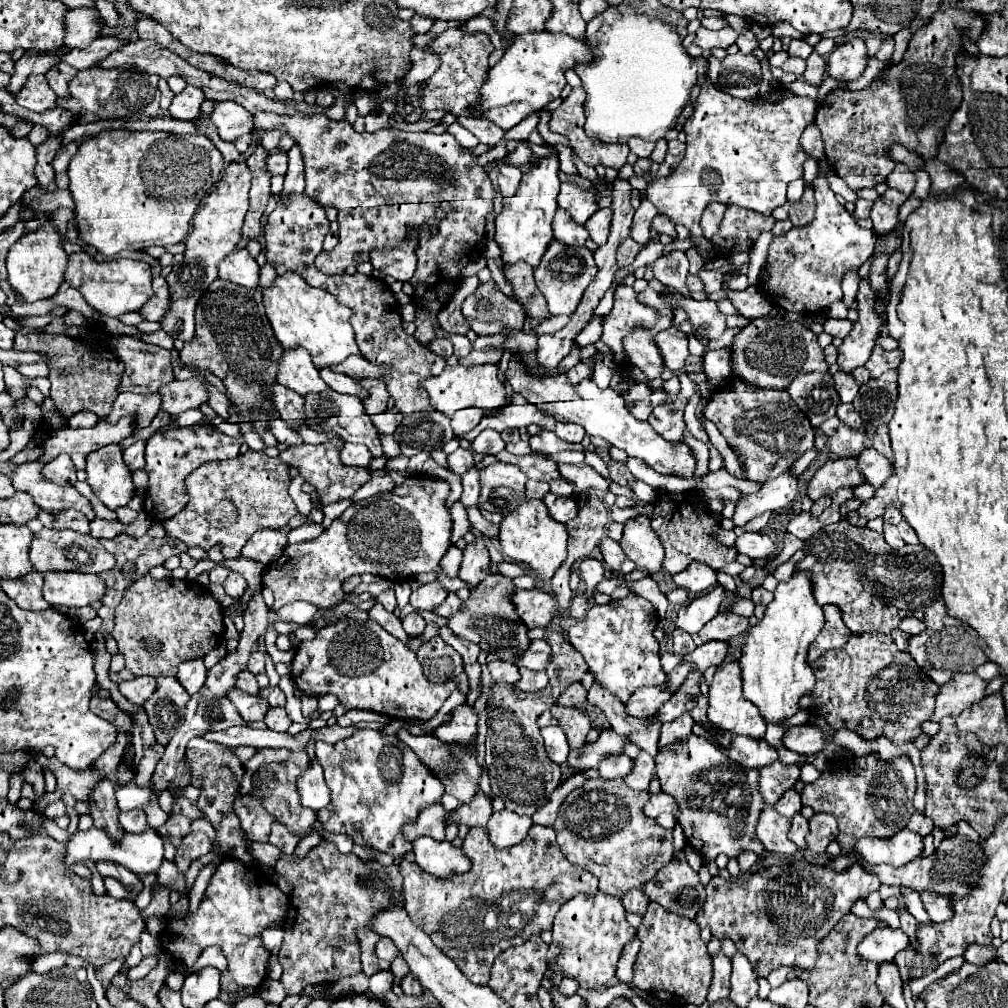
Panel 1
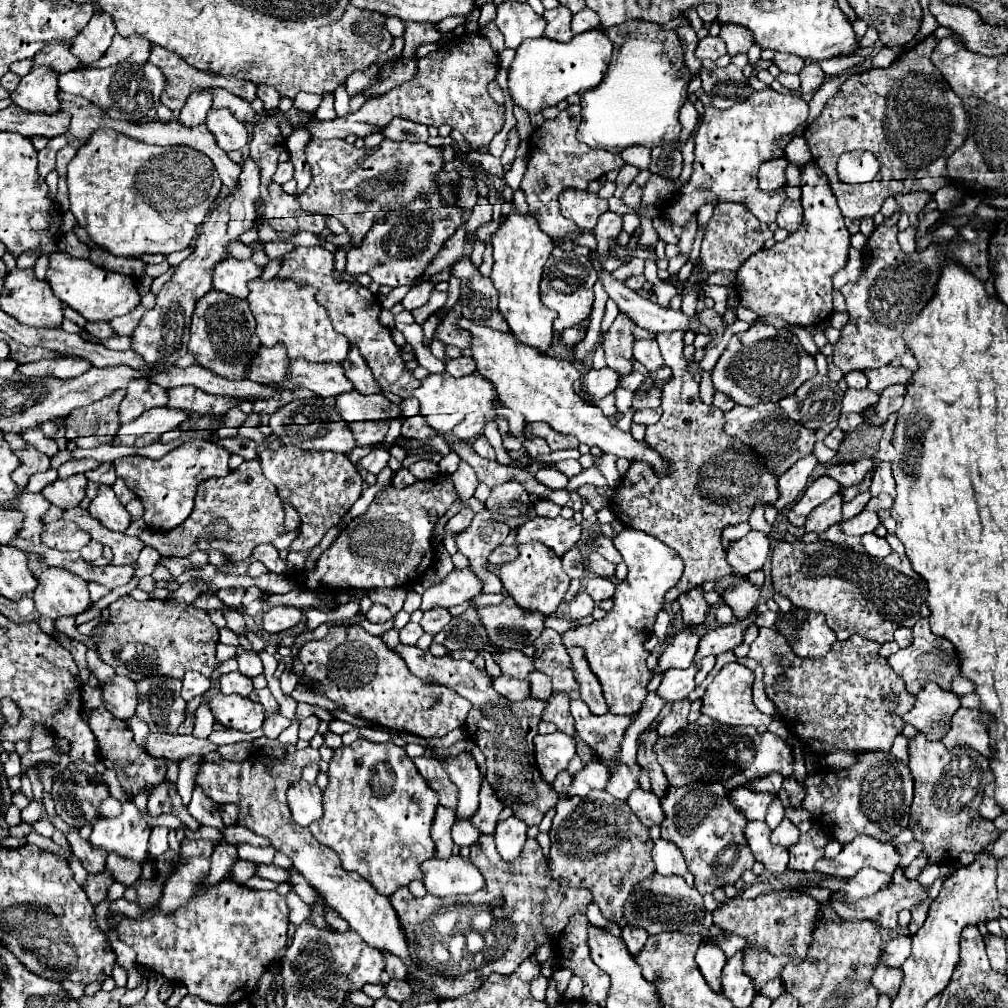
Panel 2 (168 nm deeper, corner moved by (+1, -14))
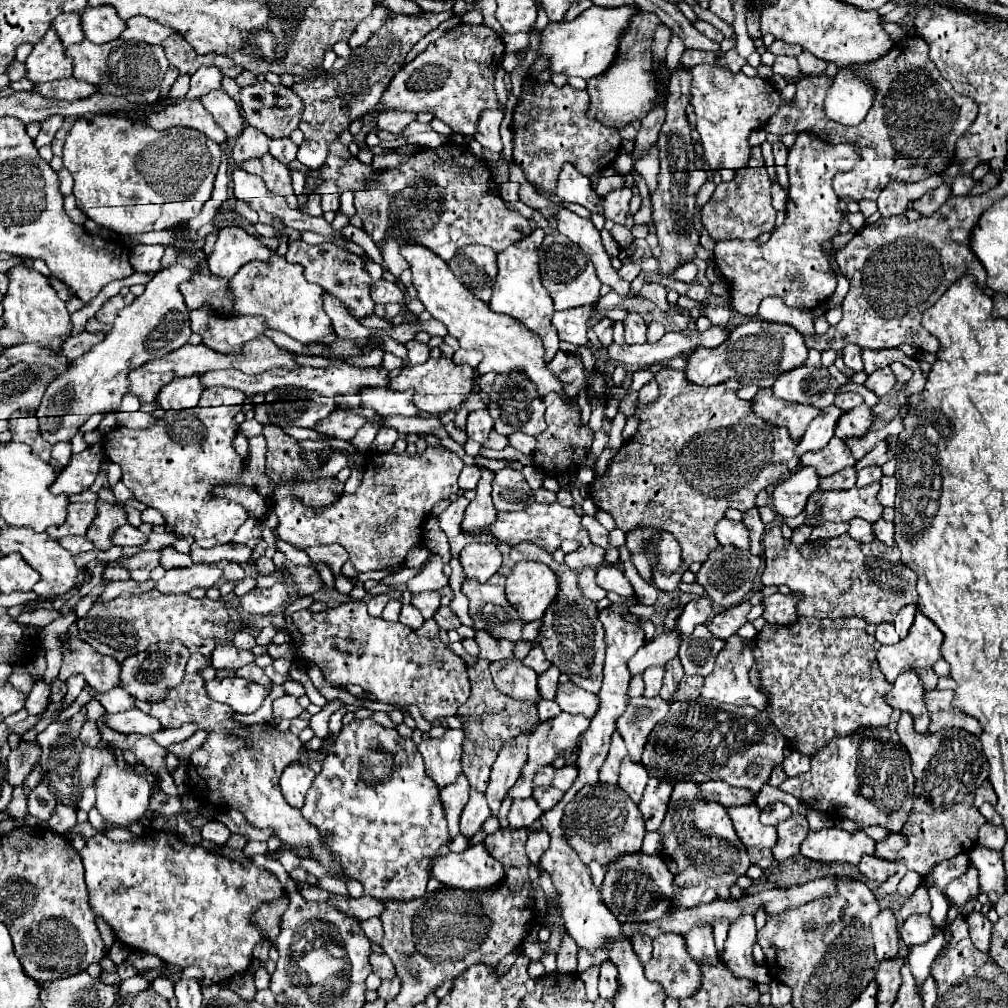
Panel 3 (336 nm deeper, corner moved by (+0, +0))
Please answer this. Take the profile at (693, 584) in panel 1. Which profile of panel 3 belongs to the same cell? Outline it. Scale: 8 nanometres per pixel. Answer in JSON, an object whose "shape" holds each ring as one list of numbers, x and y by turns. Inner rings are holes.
{"shape":[[708,595,694,597,692,601,688,601,682,607,682,613,678,617,678,631,680,631,680,635,686,637,686,635,690,635,694,631,696,625,706,623,708,617,710,617,710,611,712,611,712,601,710,601]]}

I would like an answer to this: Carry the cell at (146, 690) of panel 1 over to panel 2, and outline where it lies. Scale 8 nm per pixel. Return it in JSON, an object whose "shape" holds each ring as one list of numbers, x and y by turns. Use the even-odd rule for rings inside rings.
{"shape":[[113,675,105,685,101,685,101,697,103,697,103,707,119,719,127,719,135,715,137,707,137,687,135,681,129,677]]}

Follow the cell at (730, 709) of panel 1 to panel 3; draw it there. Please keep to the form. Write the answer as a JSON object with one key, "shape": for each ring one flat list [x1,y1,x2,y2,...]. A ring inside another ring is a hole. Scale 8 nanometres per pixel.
{"shape":[[736,635,730,637,726,641,726,647,718,653,716,657,716,667,714,671,706,677,704,681,704,687,700,691,700,695,704,699,716,699,720,703,730,703,730,705,750,705,750,707,756,707,760,711,766,711,766,697,764,693,760,693,748,679,748,671,754,663,754,657,752,657,752,649,748,645,744,645]]}

